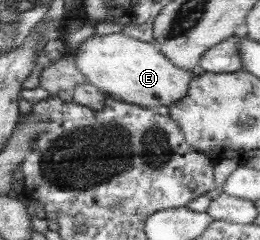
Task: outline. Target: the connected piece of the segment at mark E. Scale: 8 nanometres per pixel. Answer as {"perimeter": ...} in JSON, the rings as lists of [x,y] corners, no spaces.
{"perimeter":[[[110,34],[107,36],[93,35],[86,42],[79,44],[78,48],[69,51],[76,58],[76,67],[89,79],[89,83],[96,85],[100,90],[118,96],[126,102],[139,104],[149,109],[166,110],[172,103],[183,99],[189,91],[194,74],[186,69],[174,65],[154,43],[136,40],[126,34]]]}

